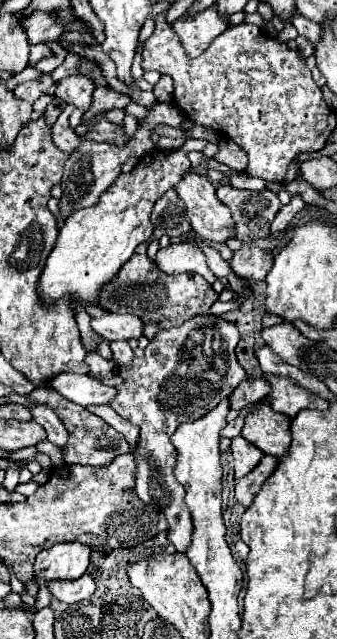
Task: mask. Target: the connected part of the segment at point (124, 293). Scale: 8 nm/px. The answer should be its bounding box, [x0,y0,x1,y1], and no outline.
[98,243,218,339]

